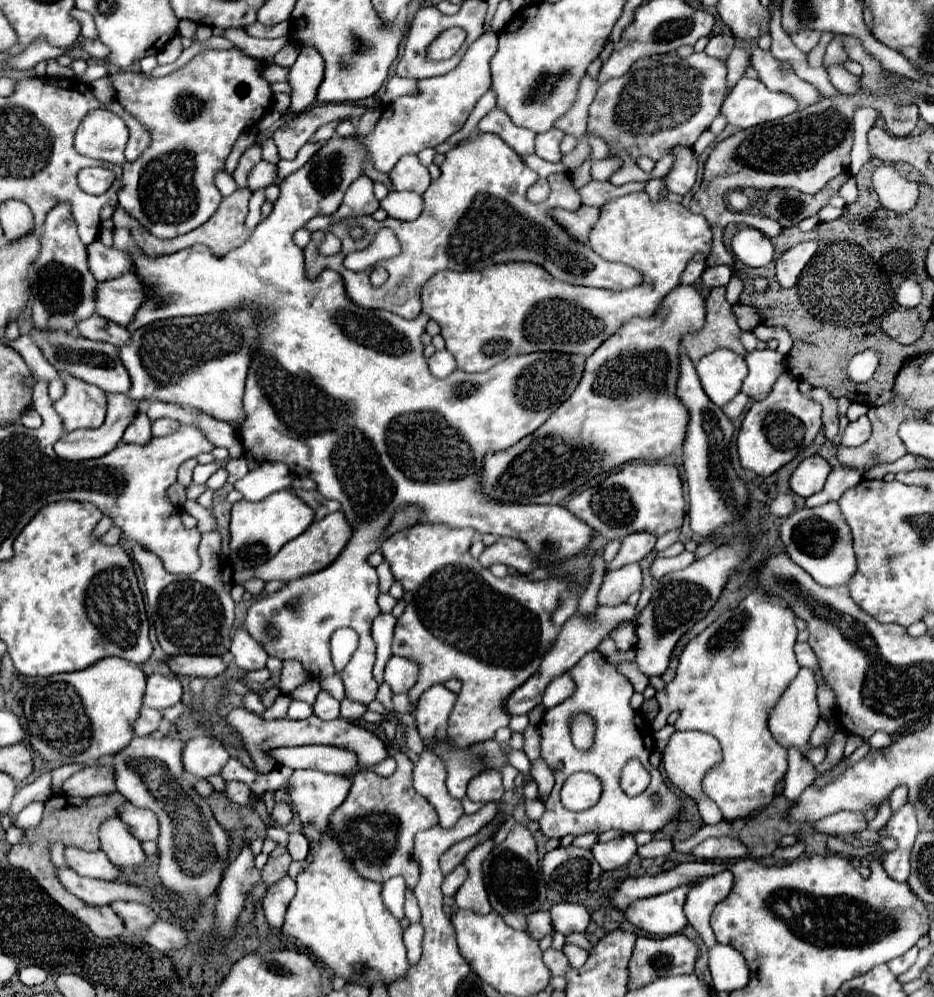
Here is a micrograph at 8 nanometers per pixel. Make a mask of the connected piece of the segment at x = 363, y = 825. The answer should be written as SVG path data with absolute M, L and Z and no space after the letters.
M398 752L393 758L397 762L397 772L389 778L373 772L359 772L353 778L353 786L345 802L331 814L329 822L333 836L339 840L363 878L383 884L393 876L403 876L407 888L415 888L419 880L419 866L413 858L413 838L419 830L437 824L437 812L413 790L413 764L407 755Z

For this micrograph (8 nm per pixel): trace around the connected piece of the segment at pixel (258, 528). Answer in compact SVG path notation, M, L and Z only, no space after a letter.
M289 488L273 492L265 498L265 502L235 502L231 510L231 562L239 568L267 562L281 550L281 546L303 534L313 522L313 518L313 510Z

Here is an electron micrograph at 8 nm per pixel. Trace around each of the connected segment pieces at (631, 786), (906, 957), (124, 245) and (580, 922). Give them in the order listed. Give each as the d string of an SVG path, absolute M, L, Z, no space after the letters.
M631 759L623 768L621 788L633 797L642 793L650 783L650 774L637 759Z
M913 946L911 950L907 950L903 956L899 956L899 958L895 958L895 960L891 960L887 966L889 966L889 970L895 974L895 976L899 976L899 974L903 974L903 972L907 972L913 964L915 964L915 960L917 960L917 946Z
M117 228L113 232L113 248L119 248L119 250L127 250L133 246L133 238L131 234L125 230L125 228Z
M555 904L551 908L553 926L561 934L573 934L573 932L585 932L589 926L589 912L581 904Z

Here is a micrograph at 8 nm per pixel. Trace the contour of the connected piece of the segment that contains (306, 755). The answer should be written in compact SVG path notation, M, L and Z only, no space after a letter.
M297 746L297 748L275 748L269 752L275 764L287 768L311 768L329 774L349 774L357 768L357 756L351 750L337 746Z

